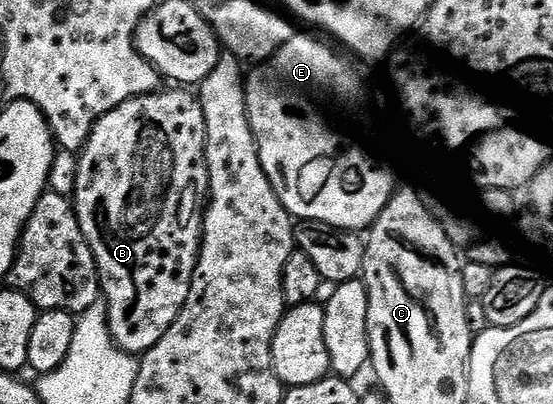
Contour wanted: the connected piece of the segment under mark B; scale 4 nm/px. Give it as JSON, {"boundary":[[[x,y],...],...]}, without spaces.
{"boundary":[[[190,92],[158,93],[152,95],[137,95],[131,100],[118,105],[109,115],[105,115],[93,127],[89,139],[78,154],[78,165],[75,171],[75,192],[73,208],[75,218],[79,221],[79,236],[82,244],[87,244],[91,257],[95,260],[95,269],[99,272],[101,297],[107,300],[105,312],[107,315],[107,331],[118,352],[123,355],[136,353],[142,355],[150,351],[158,343],[161,335],[173,327],[185,299],[189,299],[189,287],[193,279],[195,261],[199,258],[199,238],[201,236],[201,166],[203,163],[203,121],[200,119],[199,106],[196,98]]]}

